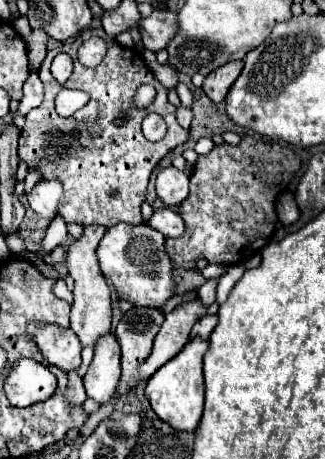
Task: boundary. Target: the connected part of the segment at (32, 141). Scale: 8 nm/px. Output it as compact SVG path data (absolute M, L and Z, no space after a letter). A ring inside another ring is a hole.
M102 27L88 29L80 37L76 37L74 43L48 51L42 63L44 101L40 107L32 109L26 115L26 125L20 133L18 155L30 169L40 171L42 179L48 181L56 179L64 185L62 217L66 223L80 223L84 227L94 223L114 227L124 221L130 225L140 225L142 223L140 205L146 201L150 173L160 163L160 159L164 159L172 149L176 149L190 137L190 131L178 125L176 107L168 103L166 97L168 89L162 87L158 79L150 73L142 53L120 47L114 39L104 37L108 43L108 53L98 67L88 69L78 61L76 57L78 47L88 39L88 35L96 35L96 33L104 33ZM60 51L68 53L74 61L74 71L64 87L82 89L90 95L90 101L70 117L60 117L54 111L54 97L62 85L52 77L50 61ZM140 83L156 85L156 99L144 111L132 107L132 95ZM146 113L162 115L168 125L166 137L158 143L148 141L140 131L140 123L146 117ZM122 115L126 117L126 121L122 125L116 125L114 121Z

